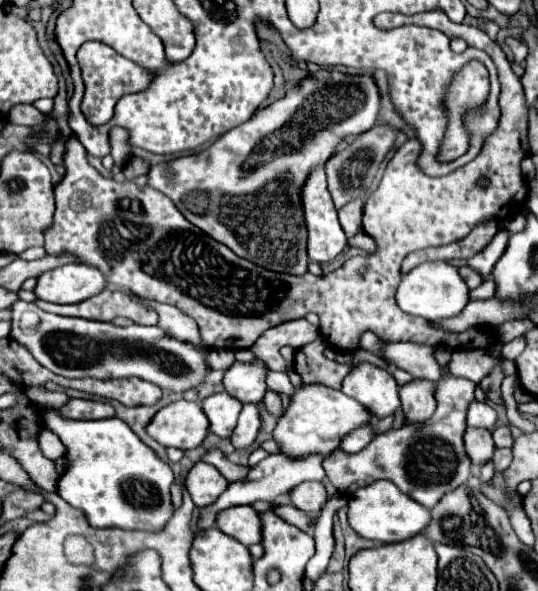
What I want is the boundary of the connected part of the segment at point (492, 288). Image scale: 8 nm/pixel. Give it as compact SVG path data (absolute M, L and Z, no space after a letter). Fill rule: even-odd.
M490 277L490 279L486 279L480 287L476 287L476 289L470 291L470 299L492 299L494 293L496 293L496 283L494 283L494 279Z

